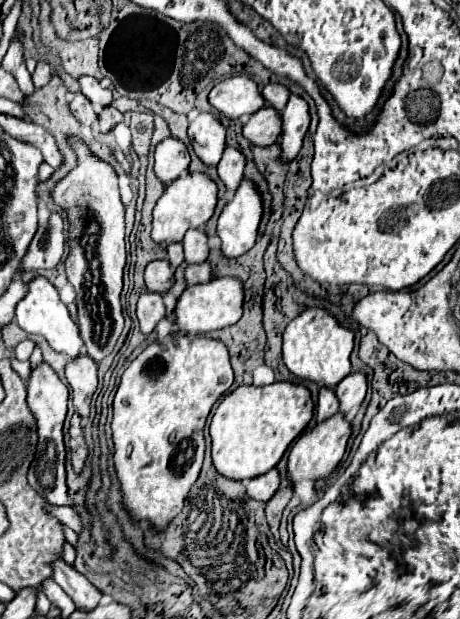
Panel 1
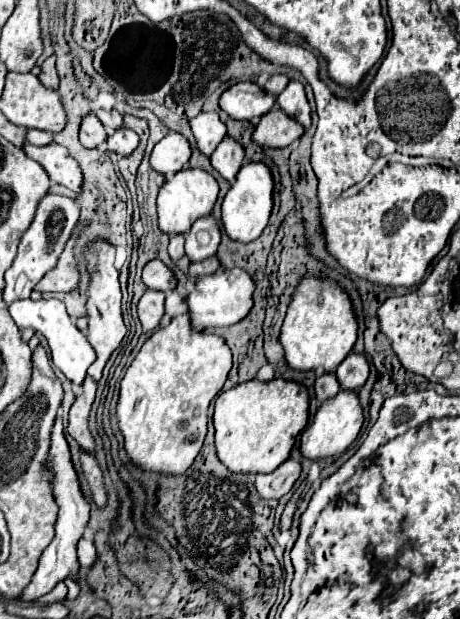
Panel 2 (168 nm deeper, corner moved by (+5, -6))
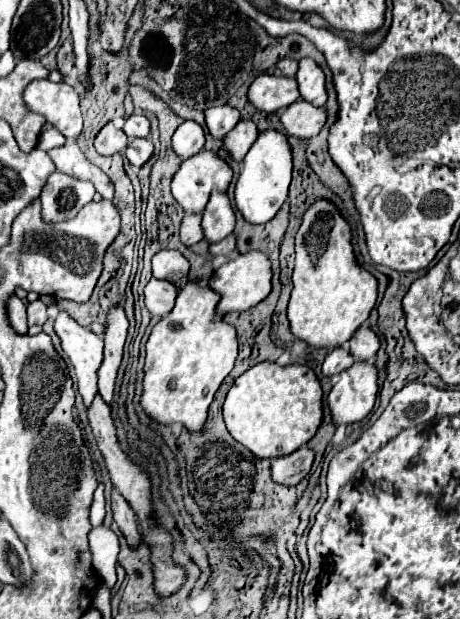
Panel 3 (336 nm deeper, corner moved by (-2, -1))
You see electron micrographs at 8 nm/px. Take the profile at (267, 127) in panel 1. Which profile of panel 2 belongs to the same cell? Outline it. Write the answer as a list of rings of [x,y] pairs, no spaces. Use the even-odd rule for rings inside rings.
[[[273,108],[265,116],[261,116],[251,140],[265,148],[285,148],[297,138],[301,138],[301,134],[303,130],[301,126],[297,126],[297,122],[293,122],[293,118],[287,118],[283,110]]]

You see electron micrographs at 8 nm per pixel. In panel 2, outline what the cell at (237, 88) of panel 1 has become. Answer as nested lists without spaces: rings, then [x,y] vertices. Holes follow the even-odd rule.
[[[237,82],[219,98],[219,108],[233,120],[253,120],[267,114],[277,98],[265,94],[255,82]]]

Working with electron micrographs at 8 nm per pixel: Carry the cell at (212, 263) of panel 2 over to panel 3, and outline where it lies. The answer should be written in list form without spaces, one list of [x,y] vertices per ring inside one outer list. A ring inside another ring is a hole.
[[[234,233],[228,235],[226,239],[222,239],[220,243],[212,243],[212,245],[210,245],[210,253],[212,253],[214,257],[218,257],[218,255],[228,257],[234,249],[236,249],[236,235],[234,235]]]

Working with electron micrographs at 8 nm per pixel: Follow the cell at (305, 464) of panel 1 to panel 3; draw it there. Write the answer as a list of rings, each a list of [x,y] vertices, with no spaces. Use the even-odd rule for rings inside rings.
[[[356,361],[340,373],[340,381],[328,395],[332,419],[340,423],[362,421],[374,407],[378,393],[378,369],[368,361]]]

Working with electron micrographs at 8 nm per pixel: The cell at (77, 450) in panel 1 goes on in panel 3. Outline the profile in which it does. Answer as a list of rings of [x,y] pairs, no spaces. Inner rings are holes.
[[[116,489],[112,491],[112,513],[114,513],[114,521],[118,523],[120,531],[124,533],[124,537],[128,541],[128,547],[138,549],[140,531],[138,531],[138,525],[136,525],[136,515],[132,513],[132,509],[124,501],[124,497],[120,497],[120,493],[116,493]]]

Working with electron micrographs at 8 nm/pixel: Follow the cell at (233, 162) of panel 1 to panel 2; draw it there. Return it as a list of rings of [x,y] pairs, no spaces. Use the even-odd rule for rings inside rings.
[[[225,138],[225,140],[217,146],[217,150],[211,154],[211,166],[213,166],[229,184],[233,184],[237,172],[239,172],[241,166],[243,166],[243,158],[245,158],[245,152],[243,152],[241,144],[235,142],[233,138]]]

